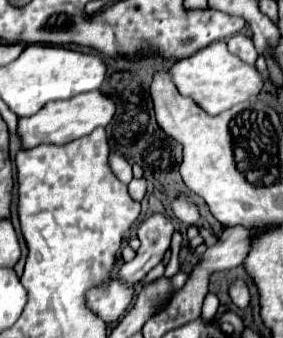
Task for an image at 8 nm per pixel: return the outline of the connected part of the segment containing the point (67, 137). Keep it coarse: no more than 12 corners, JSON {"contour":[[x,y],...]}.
{"contour":[[100,90],[48,102],[18,122],[22,148],[66,144],[108,126],[116,102]]}

